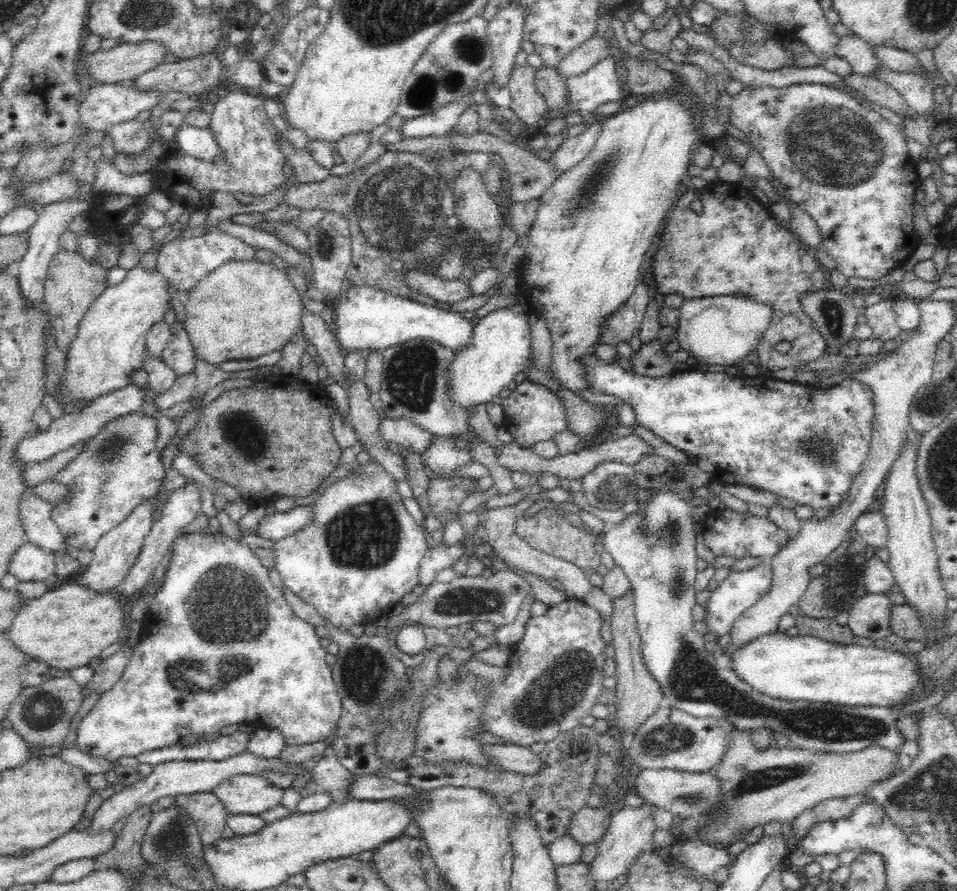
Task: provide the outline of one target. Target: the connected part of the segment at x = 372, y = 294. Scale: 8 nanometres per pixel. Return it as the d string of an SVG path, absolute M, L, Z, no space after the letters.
M371 286L350 287L332 303L333 321L338 326L334 335L345 352L358 350L366 353L368 348L382 350L403 342L422 339L440 343L456 354L471 343L474 326L472 320L449 308L422 305Z

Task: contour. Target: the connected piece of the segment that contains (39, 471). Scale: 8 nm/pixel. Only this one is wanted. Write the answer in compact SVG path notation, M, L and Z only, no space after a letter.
M79 442L69 449L53 454L42 462L36 462L34 465L27 466L23 473L25 484L33 488L46 480L51 480L52 476L58 470L64 468L81 450L82 443Z

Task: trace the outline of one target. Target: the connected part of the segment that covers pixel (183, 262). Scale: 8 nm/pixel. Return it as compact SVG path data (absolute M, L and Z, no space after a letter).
M213 228L203 236L186 238L186 240L176 239L173 242L164 243L157 256L156 269L164 275L164 278L167 278L169 284L175 287L178 292L189 292L208 272L212 272L220 264L224 264L228 260L252 260L255 258L255 250L253 246L246 244L240 238Z

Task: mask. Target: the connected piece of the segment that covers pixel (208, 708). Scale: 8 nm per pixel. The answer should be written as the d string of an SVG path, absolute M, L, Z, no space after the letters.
M205 530L180 533L170 546L168 552L170 551L164 581L157 586L149 610L154 629L150 630L150 624L148 628L144 626L144 632L142 632L144 638L135 647L120 680L110 690L101 694L96 706L80 721L76 729L77 747L92 756L101 756L115 762L121 756L136 756L144 750L156 750L156 748L182 744L192 734L198 735L199 738L215 737L224 726L231 724L246 724L249 727L264 724L267 727L277 728L285 736L288 745L308 744L308 742L318 742L329 737L340 717L342 704L338 691L336 691L336 685L332 681L331 670L324 661L326 650L320 646L319 637L314 633L315 626L308 625L307 622L297 618L284 599L281 590L274 588L268 570L264 568L250 546L240 540L231 539L222 532Z

